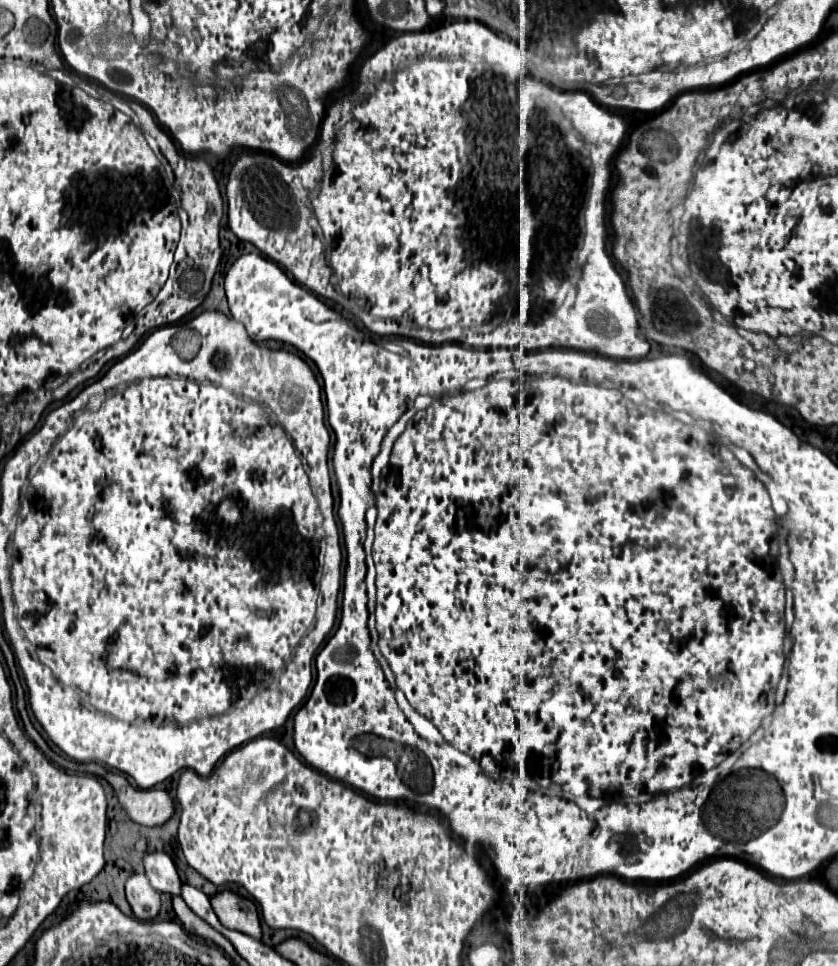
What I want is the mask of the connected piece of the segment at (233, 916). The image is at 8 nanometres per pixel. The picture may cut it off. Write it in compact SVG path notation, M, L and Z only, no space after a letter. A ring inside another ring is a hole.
M223 890L223 892L217 892L211 896L211 906L223 926L227 926L231 930L239 930L239 932L249 934L259 940L261 924L259 924L259 914L257 914L255 904L245 904L245 908L241 910L239 902L241 902L241 898L237 894L233 894L231 890Z

